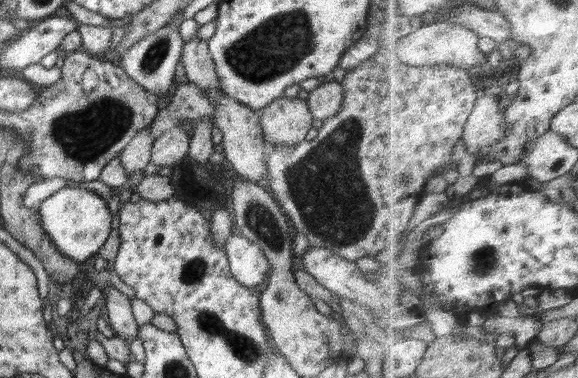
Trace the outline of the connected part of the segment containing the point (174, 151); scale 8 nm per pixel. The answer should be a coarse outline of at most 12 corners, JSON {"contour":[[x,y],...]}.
{"contour":[[173,126],[156,138],[150,163],[174,167],[189,150],[189,134]]}

